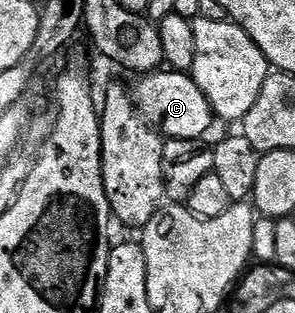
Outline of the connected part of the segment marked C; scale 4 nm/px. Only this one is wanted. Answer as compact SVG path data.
M157 70L143 75L138 82L132 88L134 105L146 119L146 123L163 137L172 140L200 140L216 124L212 106L208 98L204 98L204 90L196 86L193 75L173 70Z

